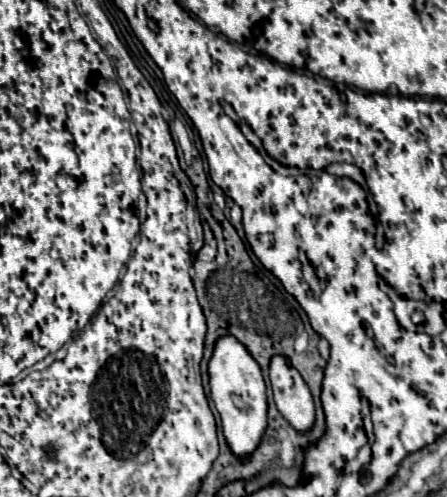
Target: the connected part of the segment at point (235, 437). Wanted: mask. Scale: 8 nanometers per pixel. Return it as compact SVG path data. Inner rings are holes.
M228 334L218 338L214 344L214 352L208 362L208 376L210 376L210 396L214 400L216 410L222 416L222 428L228 446L234 450L234 454L246 458L258 448L258 442L268 424L266 386L264 386L260 366L246 350L246 346Z

